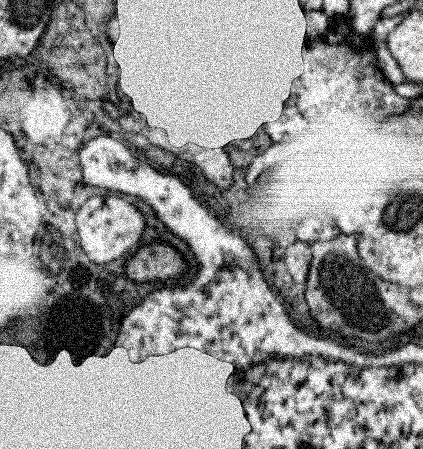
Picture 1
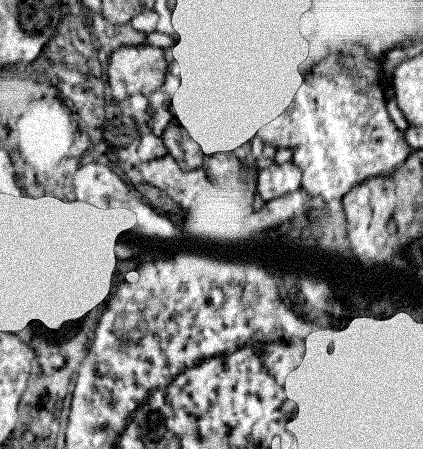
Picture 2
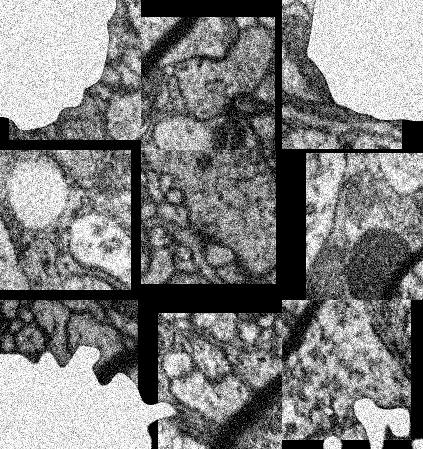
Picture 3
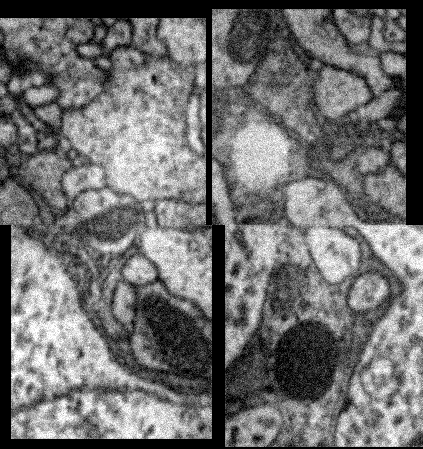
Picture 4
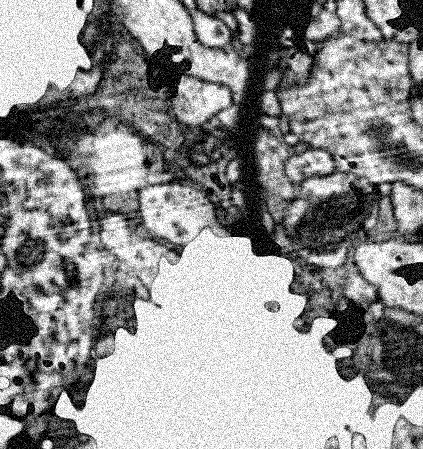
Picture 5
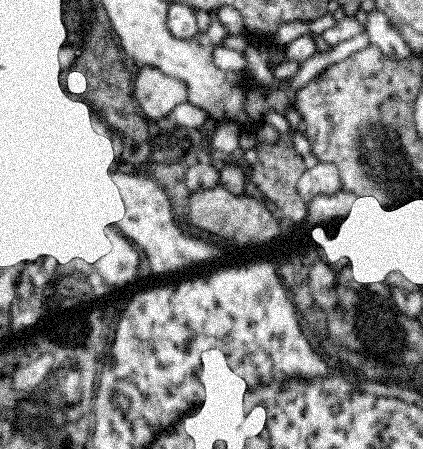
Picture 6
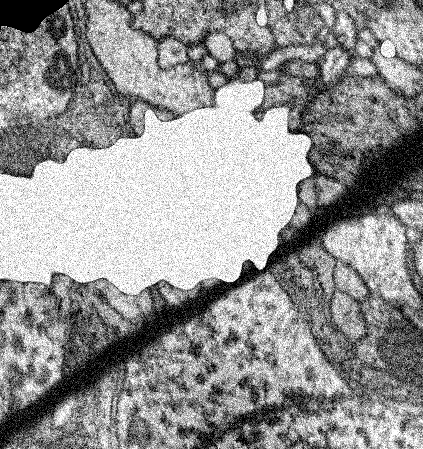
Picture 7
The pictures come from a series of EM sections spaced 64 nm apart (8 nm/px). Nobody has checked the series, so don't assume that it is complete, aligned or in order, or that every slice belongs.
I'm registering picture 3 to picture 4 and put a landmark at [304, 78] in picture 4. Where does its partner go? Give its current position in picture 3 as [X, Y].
[91, 112]

